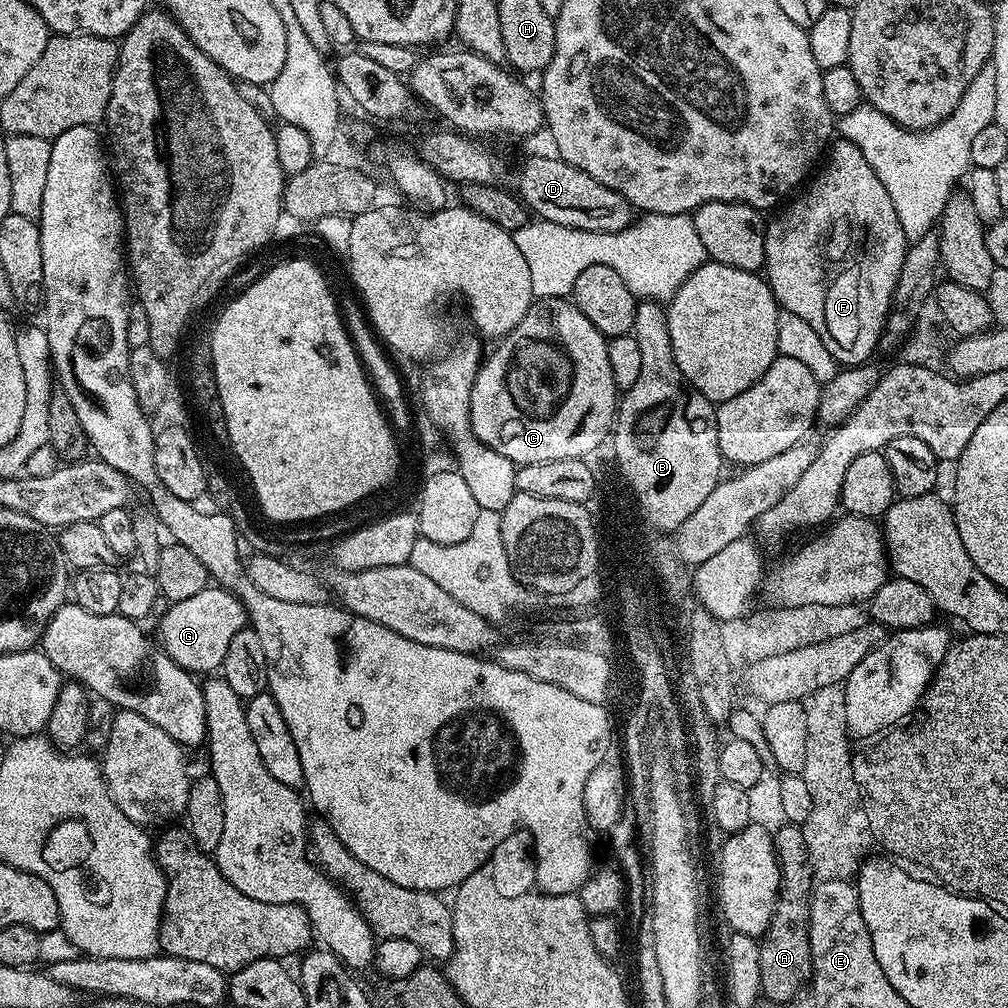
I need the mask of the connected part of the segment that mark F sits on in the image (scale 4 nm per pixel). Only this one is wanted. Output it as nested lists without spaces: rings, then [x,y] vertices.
[[[840,138],[831,145],[827,156],[823,161],[823,164],[825,163],[824,169],[820,173],[817,171],[807,181],[803,191],[783,205],[783,208],[785,207],[784,212],[777,211],[775,213],[777,216],[773,220],[767,221],[764,230],[763,271],[766,273],[766,279],[772,288],[772,293],[776,296],[777,305],[783,311],[798,314],[798,318],[804,319],[813,328],[814,334],[818,334],[822,338],[822,343],[825,344],[826,350],[830,350],[830,354],[836,359],[837,365],[859,366],[869,363],[873,359],[872,351],[878,346],[881,347],[882,337],[888,323],[888,314],[894,307],[892,295],[896,289],[898,274],[902,270],[902,262],[910,241],[902,234],[902,222],[898,222],[898,214],[894,214],[894,202],[890,202],[890,194],[886,194],[886,186],[882,186],[882,182],[878,182],[878,174],[874,174],[870,162],[866,162],[866,158],[862,155],[862,150],[858,150],[858,146],[854,146],[854,142]]]

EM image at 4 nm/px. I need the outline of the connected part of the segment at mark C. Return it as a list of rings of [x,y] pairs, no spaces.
[[[540,298],[533,303],[528,313],[518,326],[514,326],[512,332],[504,336],[499,341],[500,344],[492,353],[487,353],[486,359],[481,363],[476,381],[470,394],[470,414],[472,420],[472,433],[478,437],[490,450],[498,450],[506,458],[510,458],[513,464],[529,464],[530,462],[550,462],[551,460],[561,460],[562,458],[581,458],[591,457],[591,452],[599,446],[600,443],[607,441],[610,436],[610,429],[613,427],[616,419],[616,409],[618,407],[618,389],[614,382],[614,374],[610,374],[610,358],[608,357],[608,340],[578,310],[575,304],[564,298]]]

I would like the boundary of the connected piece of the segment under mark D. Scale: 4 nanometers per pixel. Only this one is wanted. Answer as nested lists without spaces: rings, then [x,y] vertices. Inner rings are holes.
[[[552,154],[532,156],[522,161],[516,172],[514,191],[539,219],[549,220],[558,226],[587,232],[617,232],[634,220],[632,204],[622,198],[622,194],[610,190],[610,186],[602,186],[602,182],[594,182],[590,174]]]

